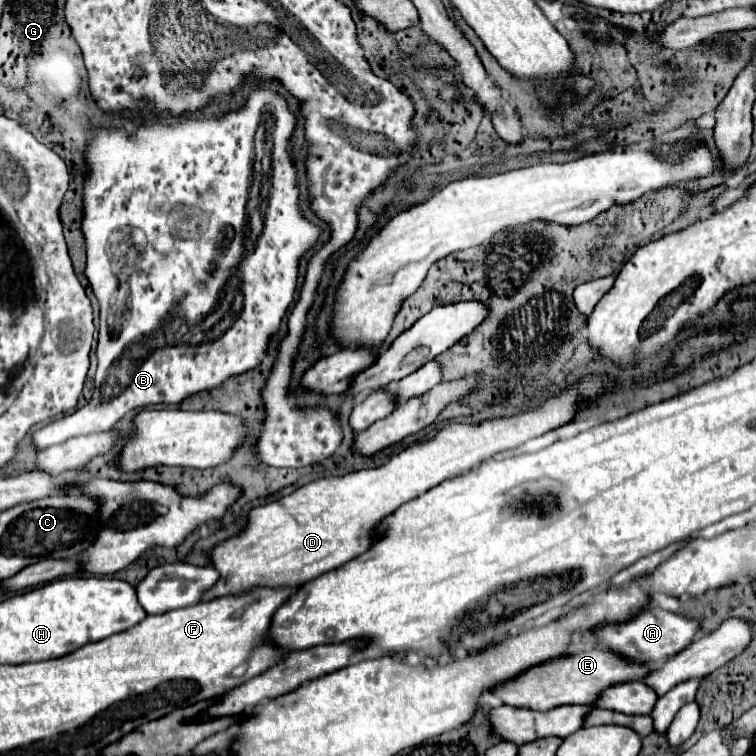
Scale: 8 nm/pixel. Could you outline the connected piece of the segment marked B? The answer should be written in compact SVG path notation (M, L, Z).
M258 85L252 91L248 91L248 105L240 111L218 113L210 117L188 115L188 117L178 117L172 121L142 121L136 125L136 131L132 135L128 135L126 129L110 129L110 131L96 129L88 133L90 137L88 149L86 149L88 177L84 183L84 213L86 215L82 221L82 233L86 237L86 253L88 253L86 277L100 303L96 387L94 387L94 395L90 403L80 407L76 413L66 415L58 421L52 421L32 433L32 445L38 451L64 443L78 435L108 431L124 415L142 411L150 405L158 405L158 403L178 405L186 397L198 391L210 391L222 385L228 377L240 375L256 367L262 361L262 357L266 355L270 335L276 333L284 317L284 311L292 303L296 277L298 277L298 259L318 239L318 229L312 223L308 223L304 217L300 217L300 209L298 209L296 169L292 169L292 157L288 153L290 137L294 131L294 121L296 119L290 113L286 101L274 91L270 91L266 85Z

